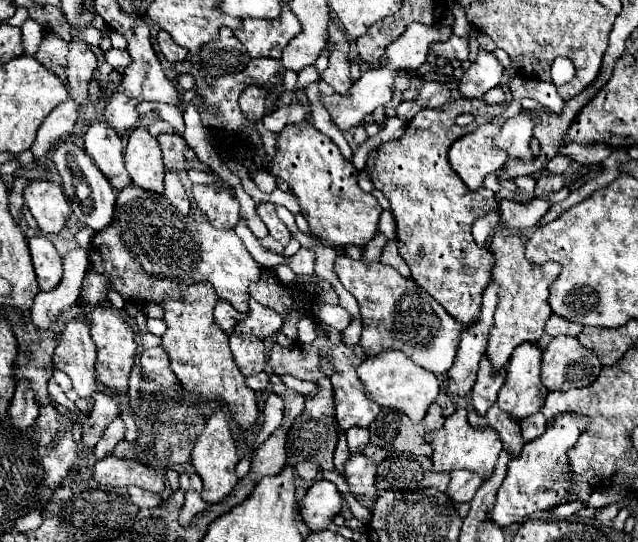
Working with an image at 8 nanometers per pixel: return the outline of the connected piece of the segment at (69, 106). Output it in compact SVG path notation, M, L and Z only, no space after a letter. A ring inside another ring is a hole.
M67 97L67 101L63 101L59 107L55 107L49 113L49 117L43 121L43 125L39 127L37 139L31 145L35 161L43 159L45 153L53 147L53 143L57 139L71 133L75 121L77 121L77 103L73 101L73 97Z

